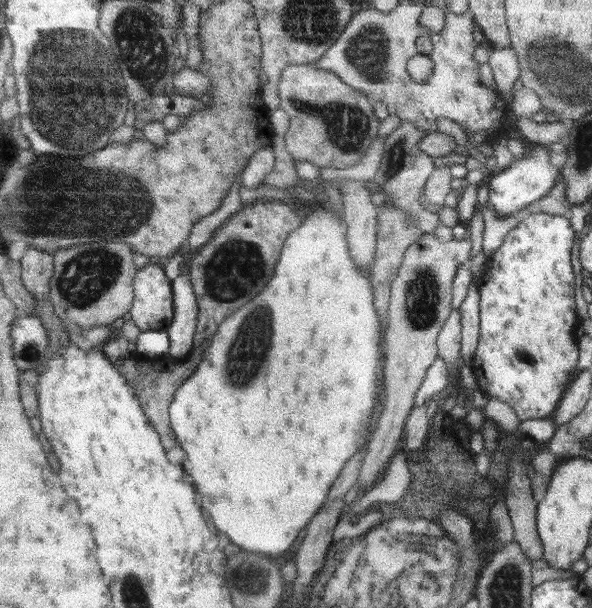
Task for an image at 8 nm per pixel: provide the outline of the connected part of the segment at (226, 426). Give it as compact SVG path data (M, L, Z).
M318 196L318 204L312 205L312 209L310 214L306 214L305 222L298 228L293 231L289 235L289 238L285 241L285 247L281 253L281 259L279 259L277 265L277 273L278 275L274 275L274 279L270 281L270 289L266 289L266 291L262 291L260 295L258 295L258 299L252 299L252 303L250 305L246 305L246 307L242 307L242 309L238 309L234 315L228 316L226 320L220 327L218 327L218 332L214 334L212 337L212 344L210 344L210 348L208 348L203 355L202 361L198 364L197 371L188 379L188 381L184 382L178 389L177 393L174 394L175 400L174 403L171 403L170 406L170 415L171 415L171 423L173 426L173 430L177 435L177 444L180 444L181 447L186 451L188 457L185 459L185 464L187 466L187 477L192 482L192 484L197 488L197 493L199 496L199 502L206 512L208 518L211 520L211 525L214 526L218 531L221 531L222 534L227 534L230 541L234 544L237 544L241 549L245 549L248 552L258 552L268 555L282 555L282 553L286 553L292 545L294 545L294 541L298 539L298 535L300 535L300 531L307 527L311 522L311 519L321 510L321 508L327 503L328 494L332 489L335 481L340 477L344 466L348 463L349 459L358 453L362 453L362 449L366 447L366 443L369 443L370 437L370 422L373 418L375 409L379 404L379 397L386 392L386 348L387 341L385 337L384 326L382 326L382 318L378 316L378 309L375 305L375 297L374 297L374 288L373 281L371 280L371 276L367 275L361 267L353 260L353 255L350 253L350 246L347 240L348 226L345 222L344 213L336 214L334 211L328 209L328 204L326 204L326 200L322 196Z

